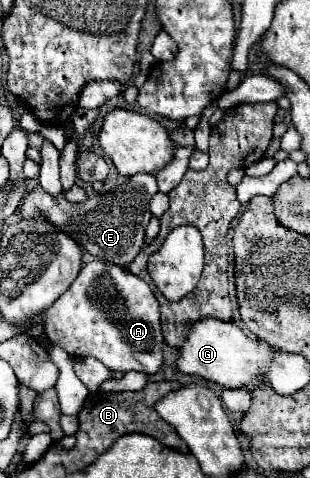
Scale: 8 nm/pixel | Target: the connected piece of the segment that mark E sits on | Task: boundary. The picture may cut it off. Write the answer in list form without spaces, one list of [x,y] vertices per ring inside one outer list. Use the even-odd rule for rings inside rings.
[[[133,175],[109,193],[89,195],[83,203],[69,203],[65,195],[49,195],[45,189],[35,187],[23,197],[19,205],[19,219],[45,217],[53,227],[73,237],[87,253],[99,257],[101,261],[127,267],[145,245],[145,227],[151,219],[149,199],[157,193],[157,181],[153,175]]]

